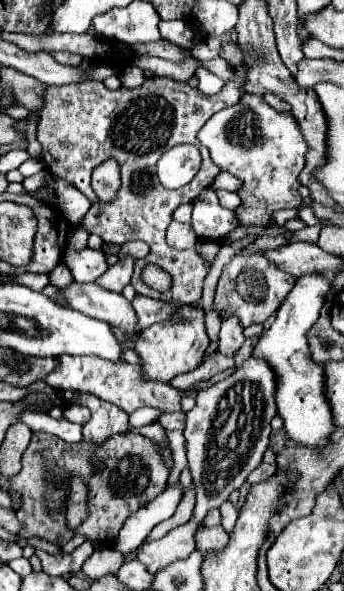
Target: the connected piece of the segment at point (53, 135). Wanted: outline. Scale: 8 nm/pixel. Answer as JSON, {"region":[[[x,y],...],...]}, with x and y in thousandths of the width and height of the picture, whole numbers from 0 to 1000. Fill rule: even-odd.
{"region":[[[677,69],[648,73],[637,96],[672,110],[683,134],[660,137],[648,151],[625,161],[590,161],[578,151],[549,147],[544,140],[509,137],[497,130],[439,130],[422,134],[416,144],[392,151],[352,147],[340,154],[317,154],[294,137],[259,137],[235,144],[137,147],[131,188],[113,195],[108,235],[125,245],[131,272],[148,283],[148,293],[195,303],[206,313],[218,313],[241,330],[253,330],[270,340],[265,354],[247,360],[230,384],[241,384],[259,398],[276,394],[305,411],[328,415],[358,415],[381,404],[422,408],[439,425],[422,438],[392,445],[381,482],[398,492],[398,499],[445,503],[451,492],[439,492],[422,482],[404,482],[404,459],[422,445],[456,445],[503,472],[497,492],[462,503],[491,516],[573,513],[584,506],[590,472],[608,459],[596,455],[584,435],[573,435],[564,420],[515,423],[485,418],[480,391],[497,377],[503,354],[526,343],[555,343],[561,333],[573,333],[584,320],[608,316],[619,299],[637,293],[631,279],[619,279],[619,272],[608,269],[602,252],[573,239],[567,228],[619,191],[695,171],[701,147],[712,144],[712,127],[724,117],[712,86],[695,73]],[[538,242],[567,245],[584,255],[590,269],[584,286],[555,310],[526,316],[526,323],[480,320],[456,303],[456,272],[480,255]],[[317,266],[346,272],[358,313],[328,343],[288,347],[265,320],[265,289],[276,279]]]}

